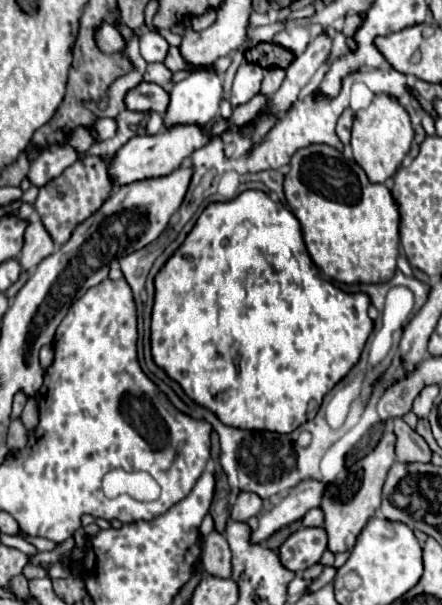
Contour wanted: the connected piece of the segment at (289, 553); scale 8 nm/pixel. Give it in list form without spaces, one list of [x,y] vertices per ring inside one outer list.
[[[301,528],[293,532],[279,548],[279,560],[287,570],[303,572],[317,564],[327,550],[327,534],[319,528]]]

